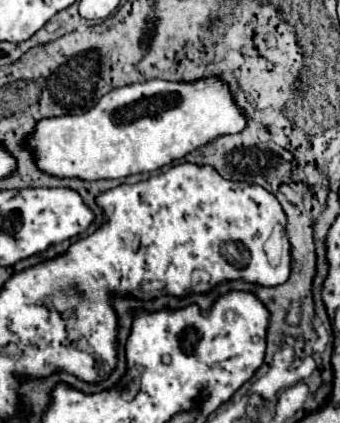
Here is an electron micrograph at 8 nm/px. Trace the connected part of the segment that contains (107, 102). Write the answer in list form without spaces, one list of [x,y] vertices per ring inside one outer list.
[[[200,77],[192,81],[152,79],[112,89],[82,115],[64,115],[38,121],[36,133],[28,137],[28,147],[34,151],[38,167],[48,175],[80,177],[88,181],[122,179],[136,173],[152,173],[164,165],[180,161],[188,153],[204,147],[206,143],[212,143],[222,135],[242,133],[246,125],[248,119],[238,107],[236,95],[220,77]]]

